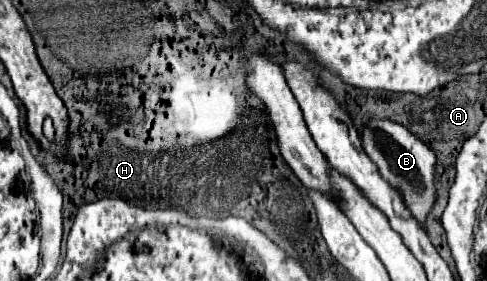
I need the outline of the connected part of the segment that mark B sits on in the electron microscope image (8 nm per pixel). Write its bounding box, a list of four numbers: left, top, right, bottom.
[362,119,436,223]

